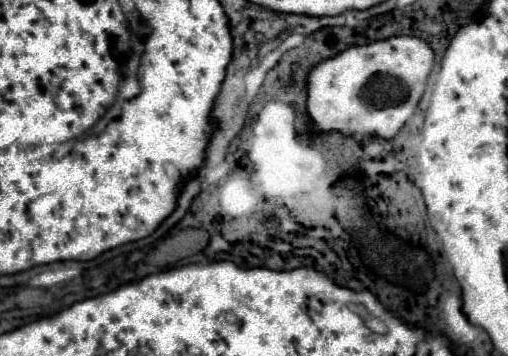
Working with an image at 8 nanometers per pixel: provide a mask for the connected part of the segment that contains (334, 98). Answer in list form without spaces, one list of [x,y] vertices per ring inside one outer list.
[[[391,37],[369,45],[353,45],[331,59],[321,61],[307,75],[307,115],[313,123],[313,133],[337,131],[347,137],[383,137],[391,139],[405,121],[415,113],[415,107],[423,95],[425,81],[433,69],[433,49],[419,37]]]

